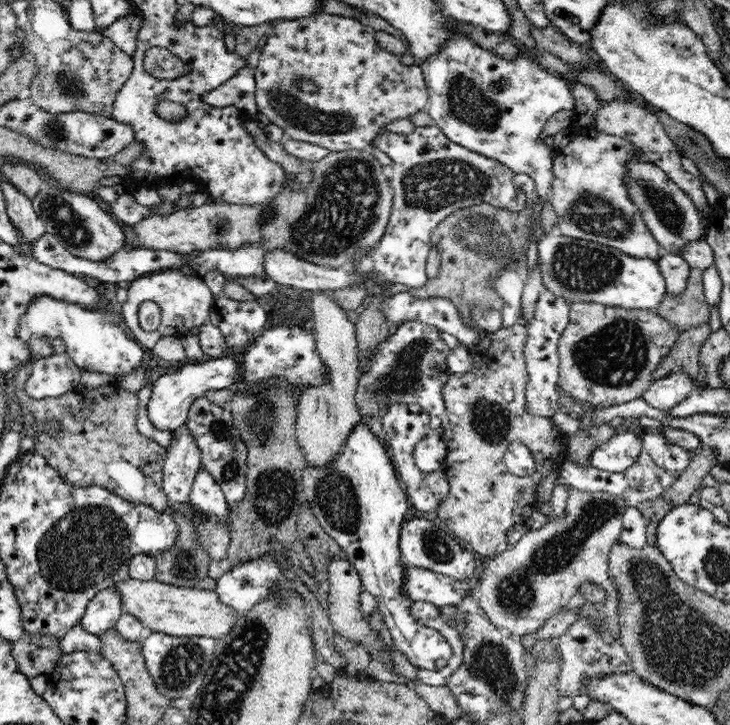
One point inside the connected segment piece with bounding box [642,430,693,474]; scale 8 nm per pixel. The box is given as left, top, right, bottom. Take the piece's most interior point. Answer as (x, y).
(673, 458)

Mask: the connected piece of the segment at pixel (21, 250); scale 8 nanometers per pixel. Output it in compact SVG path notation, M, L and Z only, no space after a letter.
M3 176L1 187L5 195L7 216L12 225L19 231L23 241L22 245L15 248L17 248L19 254L33 256L34 258L32 246L36 244L36 240L40 240L44 234L47 234L44 222L33 209L31 198L18 191Z

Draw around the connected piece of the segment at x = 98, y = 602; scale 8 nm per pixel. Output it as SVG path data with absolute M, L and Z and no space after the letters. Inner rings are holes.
M115 586L101 590L90 600L80 622L82 628L100 636L108 628L114 628L123 613L122 601Z

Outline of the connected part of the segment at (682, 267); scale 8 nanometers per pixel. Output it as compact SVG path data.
M663 252L657 260L657 265L660 266L662 277L666 280L667 293L682 296L688 286L688 278L690 278L689 262L683 260L678 254L672 255Z

